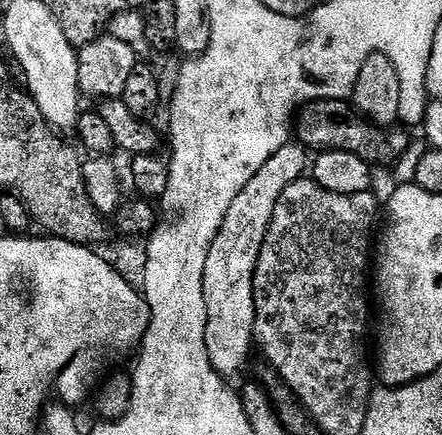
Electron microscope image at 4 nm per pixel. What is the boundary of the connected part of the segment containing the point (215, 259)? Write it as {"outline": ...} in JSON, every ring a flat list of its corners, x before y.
{"outline":[[289,141,268,160,268,164,264,164,264,168,260,168,260,172,236,197,222,231,211,245,205,274,208,308,206,347,211,364,223,376,236,373,250,358,250,345,253,347,256,342,254,277,260,254,273,224,276,204,287,188,304,177,311,162,307,147,297,141]]}

